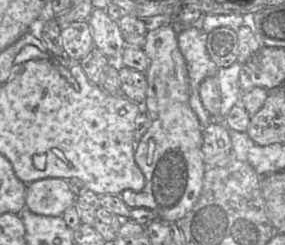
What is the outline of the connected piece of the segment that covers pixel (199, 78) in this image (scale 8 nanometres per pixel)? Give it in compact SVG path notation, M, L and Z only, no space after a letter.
M195 26L180 28L178 31L178 46L188 70L190 85L189 103L197 115L201 128L208 127L213 117L205 110L199 95L199 86L207 77L215 77L218 67L210 58L206 47L207 33Z

